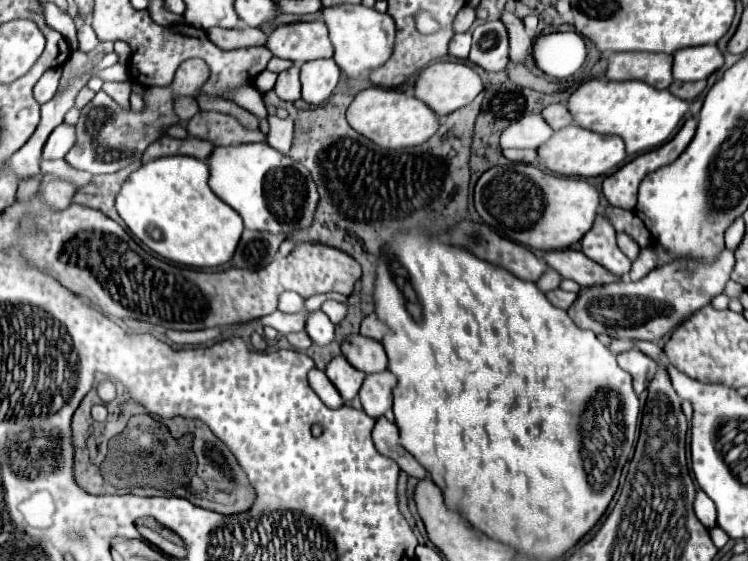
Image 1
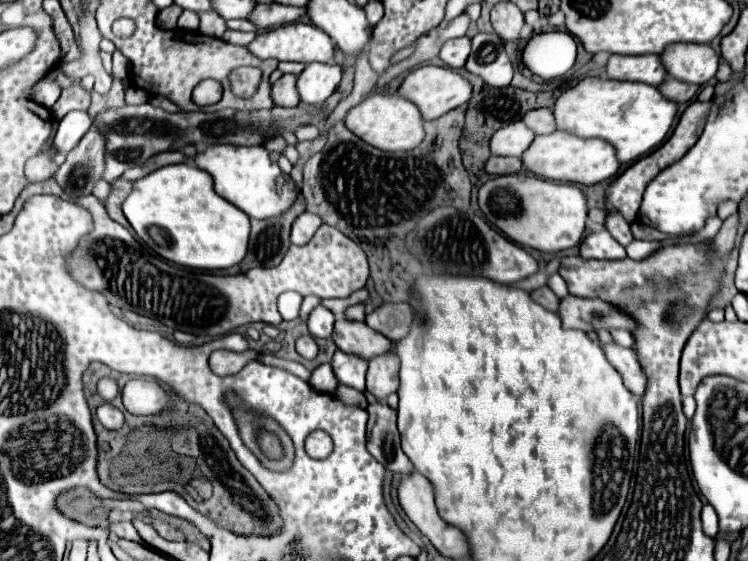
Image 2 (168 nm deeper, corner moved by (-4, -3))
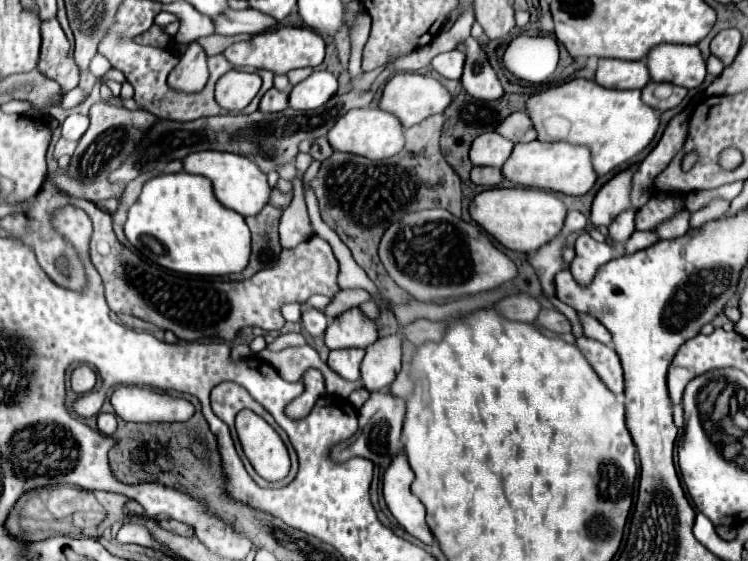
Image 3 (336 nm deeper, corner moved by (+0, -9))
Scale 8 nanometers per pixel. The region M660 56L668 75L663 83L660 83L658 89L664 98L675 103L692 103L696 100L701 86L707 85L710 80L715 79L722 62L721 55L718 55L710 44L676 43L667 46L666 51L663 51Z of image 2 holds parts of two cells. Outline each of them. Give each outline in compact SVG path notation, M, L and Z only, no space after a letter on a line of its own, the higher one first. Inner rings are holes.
M676 43L661 53L667 74L680 82L707 85L715 79L721 55L710 44Z
M667 75L663 83L660 83L658 89L664 98L668 98L675 103L686 103L696 100L696 96L700 92L701 86L698 84L688 84L680 82L675 78Z

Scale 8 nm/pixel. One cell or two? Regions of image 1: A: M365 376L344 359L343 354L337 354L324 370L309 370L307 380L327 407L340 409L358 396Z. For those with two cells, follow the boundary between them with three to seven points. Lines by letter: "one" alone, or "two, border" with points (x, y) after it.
A: two, border (324, 370), (323, 372), (326, 377), (346, 403)

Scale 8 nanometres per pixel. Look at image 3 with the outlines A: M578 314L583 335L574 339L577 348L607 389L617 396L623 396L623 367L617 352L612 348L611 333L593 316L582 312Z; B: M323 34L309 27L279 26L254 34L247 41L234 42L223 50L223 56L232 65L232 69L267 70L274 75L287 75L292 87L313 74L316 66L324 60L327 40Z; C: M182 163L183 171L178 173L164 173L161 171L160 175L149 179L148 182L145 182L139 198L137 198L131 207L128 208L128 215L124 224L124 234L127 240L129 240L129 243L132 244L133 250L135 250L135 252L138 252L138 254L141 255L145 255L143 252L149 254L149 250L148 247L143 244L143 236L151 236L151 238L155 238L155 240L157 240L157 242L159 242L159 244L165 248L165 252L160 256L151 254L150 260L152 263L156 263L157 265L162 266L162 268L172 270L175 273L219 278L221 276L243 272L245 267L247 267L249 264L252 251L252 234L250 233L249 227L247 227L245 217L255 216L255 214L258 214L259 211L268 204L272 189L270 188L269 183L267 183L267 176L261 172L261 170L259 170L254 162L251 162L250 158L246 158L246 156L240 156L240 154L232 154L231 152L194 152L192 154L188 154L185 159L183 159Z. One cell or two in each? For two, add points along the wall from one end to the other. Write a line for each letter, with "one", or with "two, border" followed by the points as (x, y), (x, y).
A: two, border (583, 335), (597, 339), (611, 346)
B: two, border (313, 69), (305, 66), (291, 69), (285, 74)
C: two, border (183, 171), (203, 175), (210, 182), (213, 194), (226, 207), (233, 209), (244, 217)

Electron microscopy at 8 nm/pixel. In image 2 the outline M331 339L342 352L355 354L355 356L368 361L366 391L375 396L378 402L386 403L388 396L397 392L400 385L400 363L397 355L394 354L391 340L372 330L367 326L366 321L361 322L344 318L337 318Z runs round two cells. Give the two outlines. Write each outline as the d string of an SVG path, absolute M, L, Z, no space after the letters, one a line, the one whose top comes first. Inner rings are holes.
M337 318L331 339L342 352L355 354L366 361L393 350L391 340L372 330L366 321Z
M394 351L374 356L368 361L366 391L375 396L378 402L386 403L388 396L399 389L400 363Z

